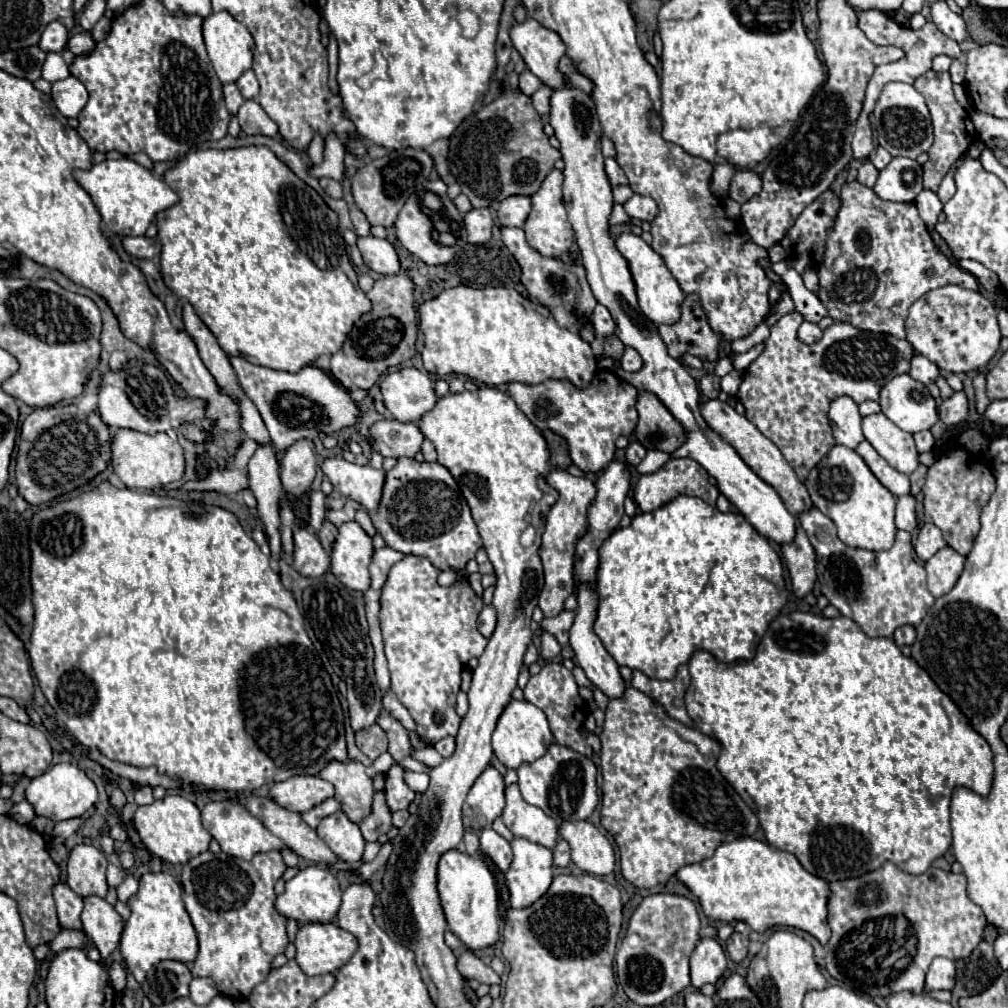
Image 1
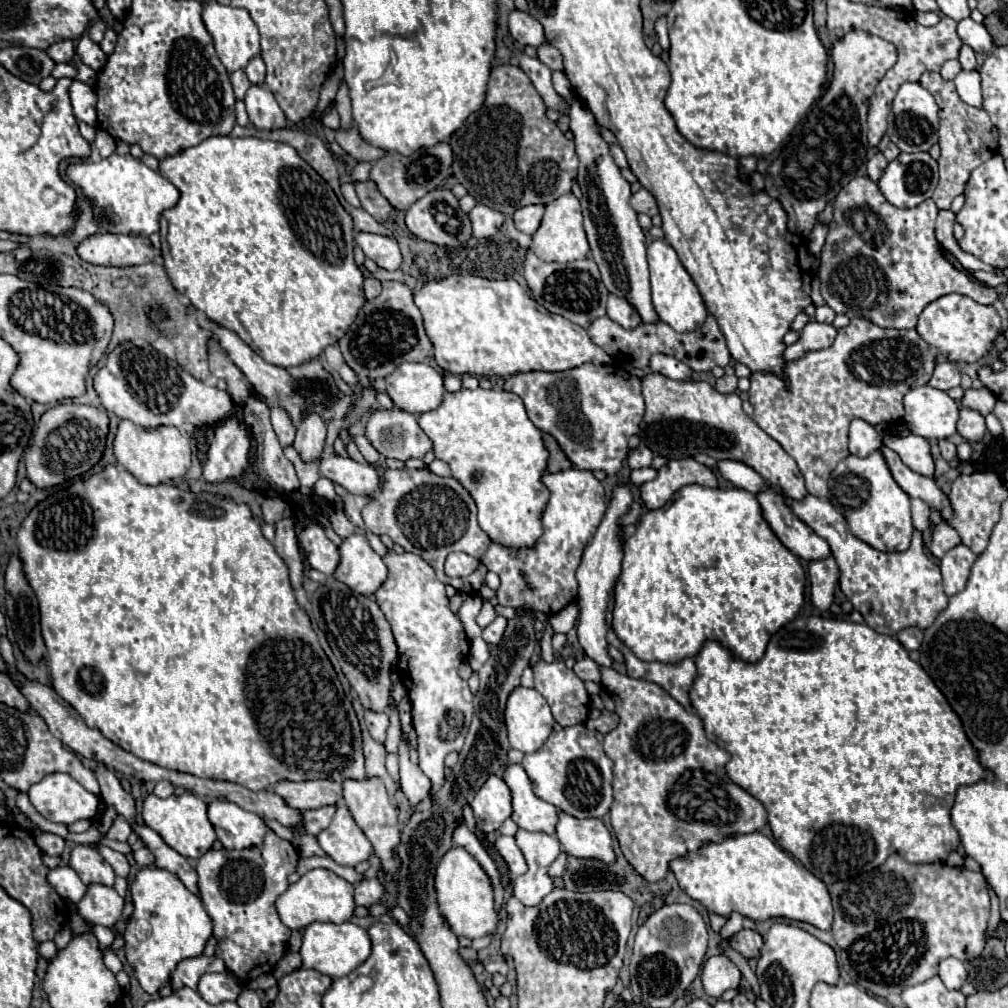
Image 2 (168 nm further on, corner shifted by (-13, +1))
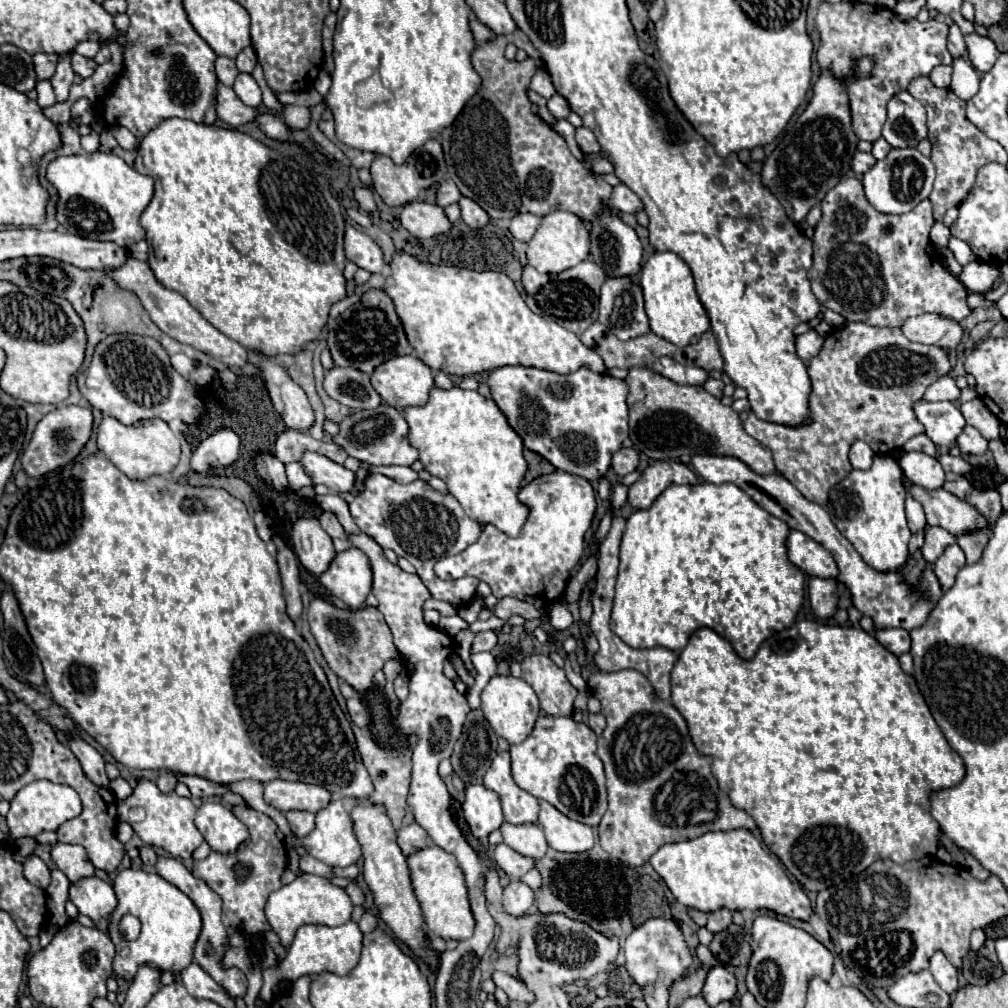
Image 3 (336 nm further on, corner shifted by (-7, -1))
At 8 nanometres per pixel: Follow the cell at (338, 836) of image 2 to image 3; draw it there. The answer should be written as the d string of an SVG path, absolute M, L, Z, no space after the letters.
M342 800L330 802L316 814L316 828L302 838L302 846L310 856L332 868L350 866L360 860L362 848Z

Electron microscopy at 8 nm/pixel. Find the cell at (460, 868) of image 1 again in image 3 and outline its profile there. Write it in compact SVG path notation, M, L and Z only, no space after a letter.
M430 846L406 858L410 866L410 878L414 886L414 894L422 906L424 924L430 934L440 936L444 940L466 940L472 936L472 928L476 928L476 920L472 920L472 910L468 904L468 888L464 884L462 868L456 864L456 856L444 852L442 848Z

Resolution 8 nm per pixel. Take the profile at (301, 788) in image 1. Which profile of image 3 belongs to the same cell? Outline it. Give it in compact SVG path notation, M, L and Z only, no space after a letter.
M272 780L264 786L264 800L270 806L278 808L280 812L288 812L288 810L318 812L328 806L330 792L314 784Z

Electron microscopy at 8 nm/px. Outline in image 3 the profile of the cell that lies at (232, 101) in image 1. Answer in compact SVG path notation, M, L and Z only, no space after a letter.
M218 58L216 60L216 76L224 86L232 88L232 84L238 76L238 68L236 68L234 60L232 58Z

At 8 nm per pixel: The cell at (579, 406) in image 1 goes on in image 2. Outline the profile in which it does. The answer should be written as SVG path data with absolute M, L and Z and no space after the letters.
M582 364L564 372L520 372L504 380L504 390L522 398L532 424L554 436L566 458L580 470L602 470L606 474L616 474L628 454L628 438L638 434L638 424L644 416L640 378L620 366Z

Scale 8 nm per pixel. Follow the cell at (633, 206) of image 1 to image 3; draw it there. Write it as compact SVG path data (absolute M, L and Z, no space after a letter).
M620 184L620 186L614 188L614 192L610 196L610 206L614 206L620 212L630 212L630 214L636 214L636 212L640 212L644 208L644 204L636 196L636 192L632 192L624 184Z

